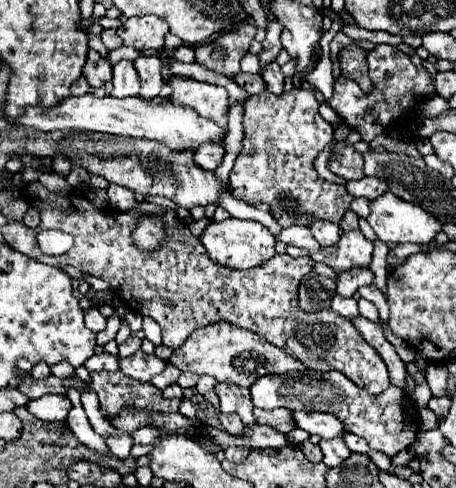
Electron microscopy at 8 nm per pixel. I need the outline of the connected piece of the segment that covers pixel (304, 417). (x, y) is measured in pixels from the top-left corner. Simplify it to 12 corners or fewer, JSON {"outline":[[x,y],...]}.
{"outline":[[292,411],[298,429],[334,439],[344,433],[330,413]]}

